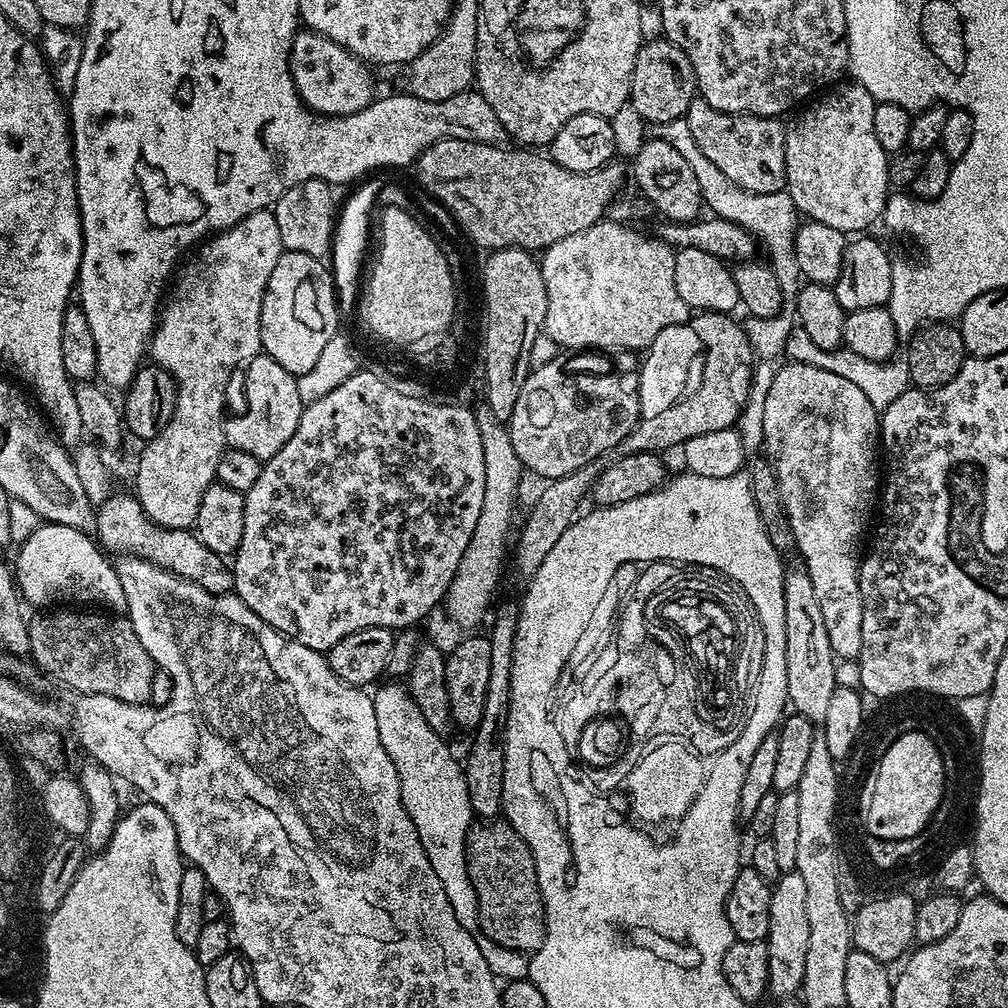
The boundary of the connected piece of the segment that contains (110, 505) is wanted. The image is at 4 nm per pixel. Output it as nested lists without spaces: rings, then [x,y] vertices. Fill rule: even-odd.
[[[113,493],[99,505],[94,532],[100,546],[109,553],[141,557],[211,593],[228,593],[234,590],[232,569],[223,557],[203,546],[201,540],[189,529],[156,526],[131,493]]]

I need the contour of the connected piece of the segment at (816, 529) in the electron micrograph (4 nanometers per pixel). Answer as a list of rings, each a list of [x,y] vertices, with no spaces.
[[[787,363],[778,372],[768,398],[766,398],[766,409],[764,413],[764,436],[766,443],[765,452],[776,467],[776,472],[780,478],[780,489],[782,490],[782,500],[784,509],[787,512],[787,520],[790,522],[791,530],[794,532],[797,553],[802,554],[802,563],[810,574],[810,582],[814,582],[814,594],[818,598],[818,607],[822,610],[822,619],[826,625],[826,634],[830,638],[832,653],[841,661],[855,661],[862,650],[862,590],[860,589],[860,562],[862,559],[862,547],[860,543],[864,540],[864,531],[868,528],[868,519],[878,504],[878,493],[882,488],[882,472],[876,469],[876,456],[878,460],[878,441],[880,438],[880,416],[878,409],[854,386],[854,382],[847,381],[846,378],[839,377],[821,367],[810,366],[808,363]]]

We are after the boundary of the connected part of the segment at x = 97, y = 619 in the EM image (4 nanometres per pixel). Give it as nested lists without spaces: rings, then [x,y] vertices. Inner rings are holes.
[[[48,610],[28,620],[31,659],[36,659],[54,679],[61,680],[68,688],[73,688],[73,693],[76,694],[106,694],[127,704],[146,704],[153,699],[152,687],[156,684],[158,669],[150,654],[146,654],[146,646],[138,642],[138,634],[134,634],[134,626],[127,618],[120,614],[105,614],[100,610],[56,611],[60,610]]]

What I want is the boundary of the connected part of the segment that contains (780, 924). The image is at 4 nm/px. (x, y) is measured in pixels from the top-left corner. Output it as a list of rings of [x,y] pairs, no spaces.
[[[786,872],[775,881],[770,898],[770,930],[767,938],[770,974],[768,992],[776,998],[792,998],[801,991],[806,974],[806,949],[810,946],[810,921],[806,915],[806,882],[802,874]]]

